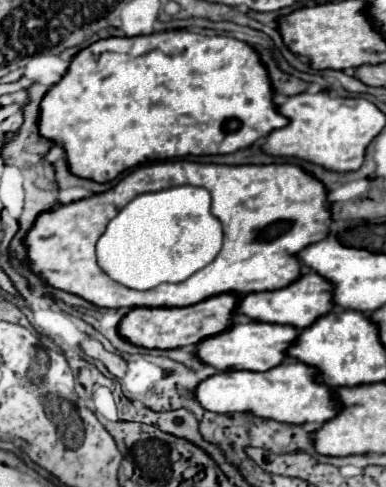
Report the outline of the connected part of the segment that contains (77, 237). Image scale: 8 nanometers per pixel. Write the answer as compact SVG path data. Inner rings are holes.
M165 161L157 165L145 165L131 171L127 177L123 177L113 189L105 193L97 193L89 199L81 199L69 205L61 205L55 211L47 211L39 215L35 221L35 227L29 231L25 245L29 247L29 259L33 265L33 271L39 273L51 287L63 289L67 293L75 293L89 303L97 307L187 307L195 305L199 301L205 301L209 297L221 295L221 293L237 293L237 295L249 295L255 291L277 291L283 289L301 275L301 261L299 253L321 239L329 235L331 227L331 209L327 203L327 189L325 185L313 177L313 173L301 169L295 163L271 163L271 165L213 165L213 163L195 163L195 161ZM175 185L195 185L203 187L211 193L211 213L217 217L223 225L223 249L221 253L207 265L203 271L197 271L191 275L191 279L183 283L163 283L149 291L135 291L129 287L123 287L121 283L115 283L99 265L95 257L95 245L97 239L103 235L107 223L137 195L147 191L161 191Z

